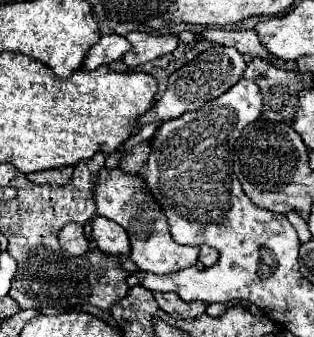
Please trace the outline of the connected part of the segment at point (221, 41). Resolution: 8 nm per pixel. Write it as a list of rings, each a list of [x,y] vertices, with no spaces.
[[[204,29],[202,33],[198,33],[200,39],[204,41],[212,41],[224,47],[234,47],[238,49],[242,55],[248,53],[252,57],[270,57],[270,53],[266,53],[266,47],[258,41],[258,35],[248,29],[248,31],[224,31],[224,29]]]

